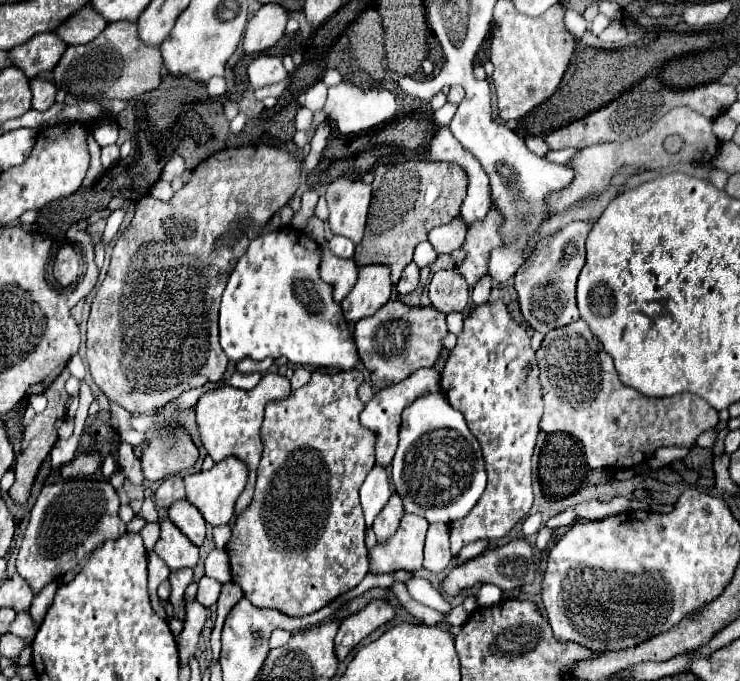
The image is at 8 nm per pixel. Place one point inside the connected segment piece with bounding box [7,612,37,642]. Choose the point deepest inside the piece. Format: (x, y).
(23, 626)

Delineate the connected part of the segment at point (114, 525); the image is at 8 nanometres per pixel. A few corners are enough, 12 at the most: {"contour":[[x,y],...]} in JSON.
{"contour":[[107,480],[43,486],[17,552],[39,594],[123,536]]}

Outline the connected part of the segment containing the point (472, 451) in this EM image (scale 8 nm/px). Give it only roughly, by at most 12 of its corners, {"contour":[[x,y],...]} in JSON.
{"contour":[[441,391],[403,410],[391,478],[427,522],[467,516],[479,442]]}

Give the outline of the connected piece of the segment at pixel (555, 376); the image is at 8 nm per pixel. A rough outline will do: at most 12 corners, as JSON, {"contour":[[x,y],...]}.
{"contour":[[585,320],[537,350],[539,428],[589,468],[695,446],[717,410],[621,384]]}

